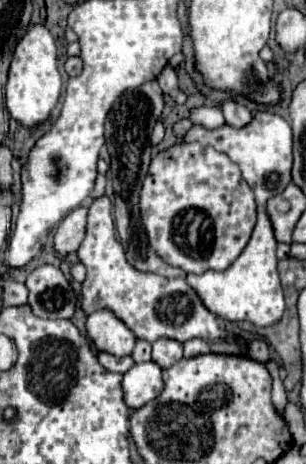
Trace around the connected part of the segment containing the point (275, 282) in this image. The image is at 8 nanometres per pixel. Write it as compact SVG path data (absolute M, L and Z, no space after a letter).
M264 209L258 211L258 221L252 231L252 237L242 251L242 255L226 269L226 271L206 271L198 275L186 275L186 281L200 295L204 307L220 317L222 321L250 321L256 327L268 327L278 323L284 315L284 293L280 285L280 277L276 271L276 239L272 231L272 223Z

